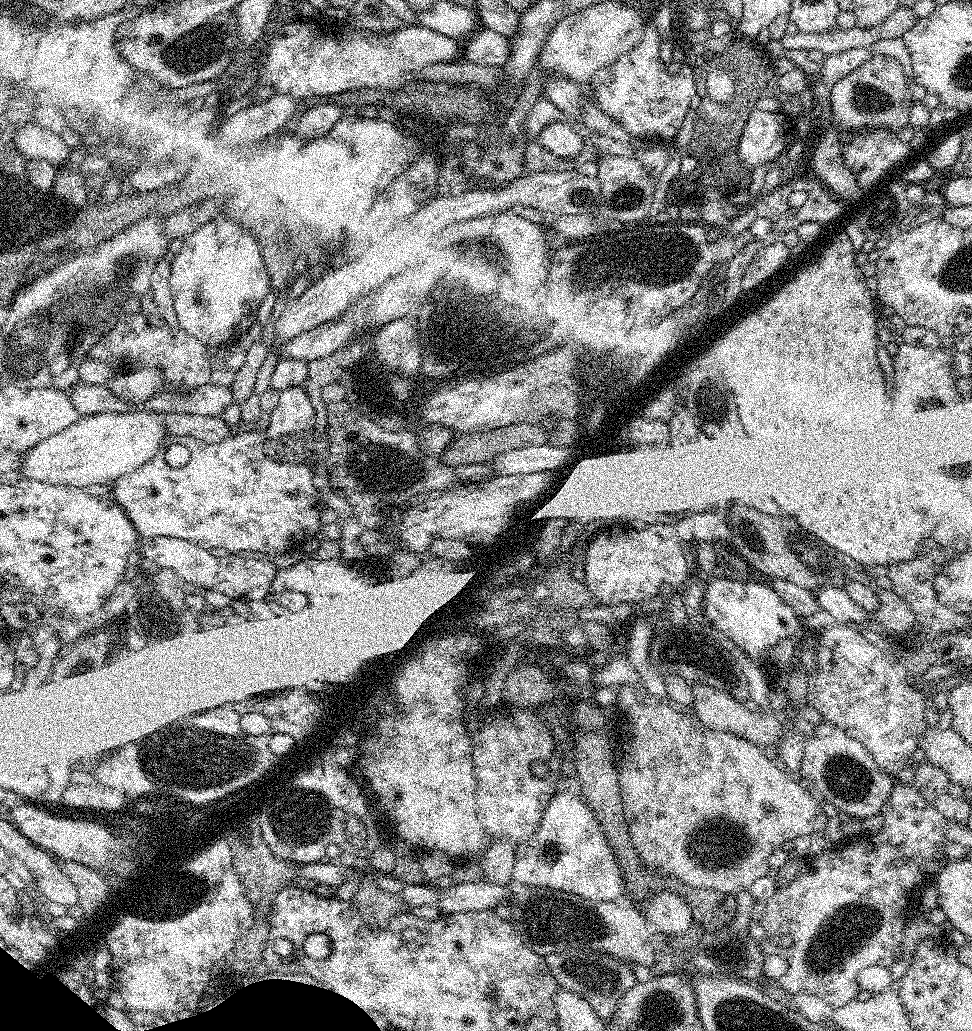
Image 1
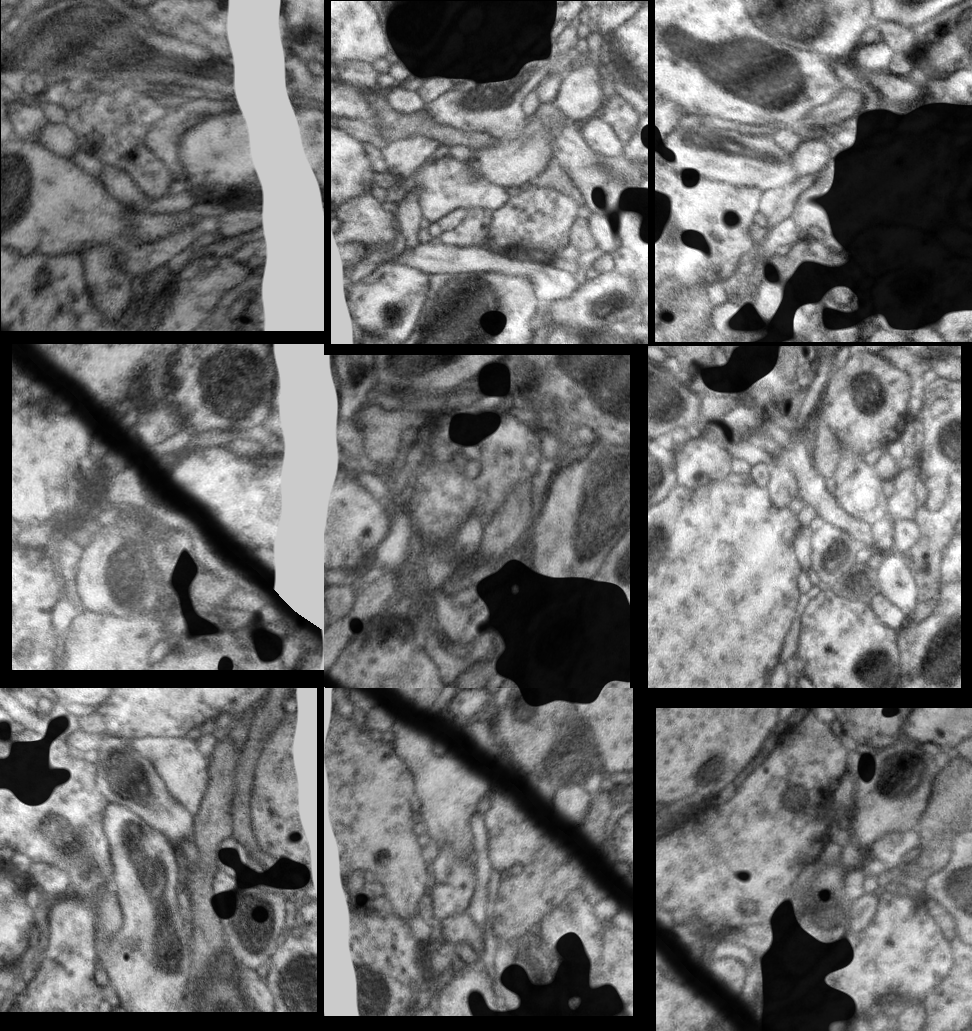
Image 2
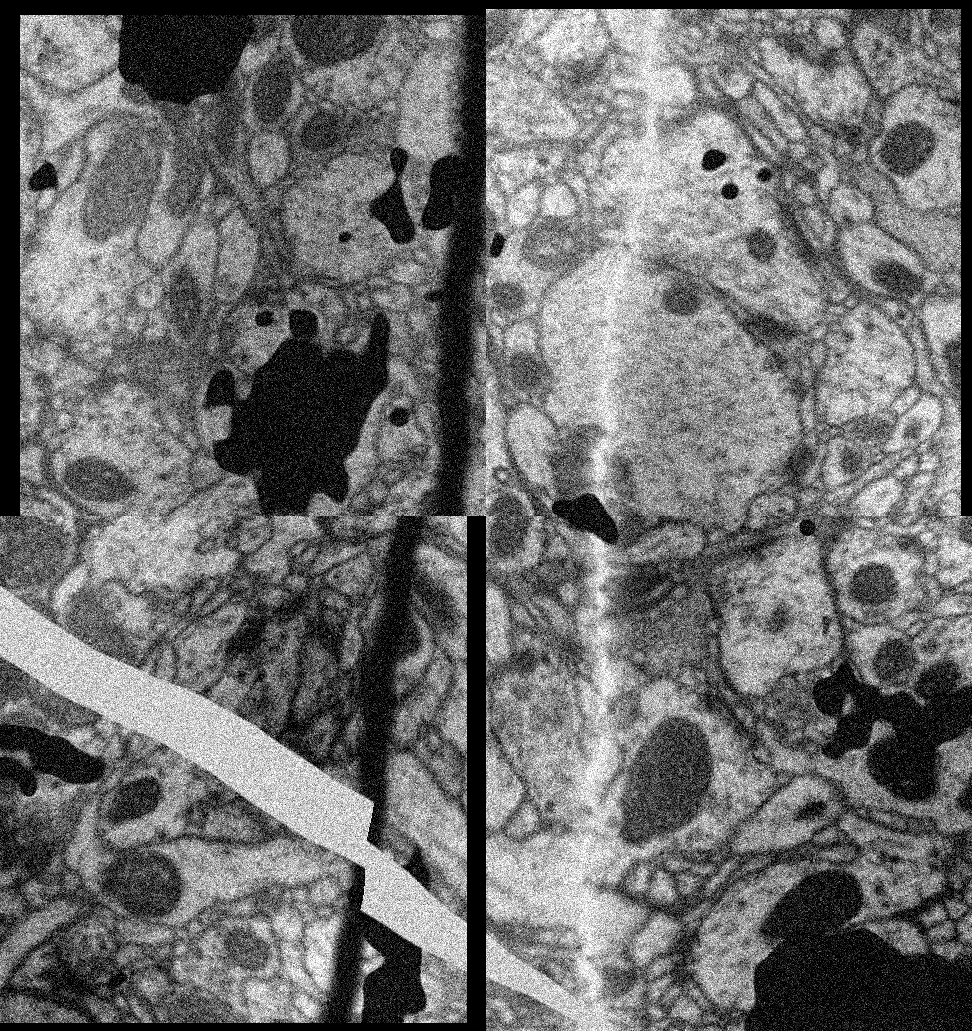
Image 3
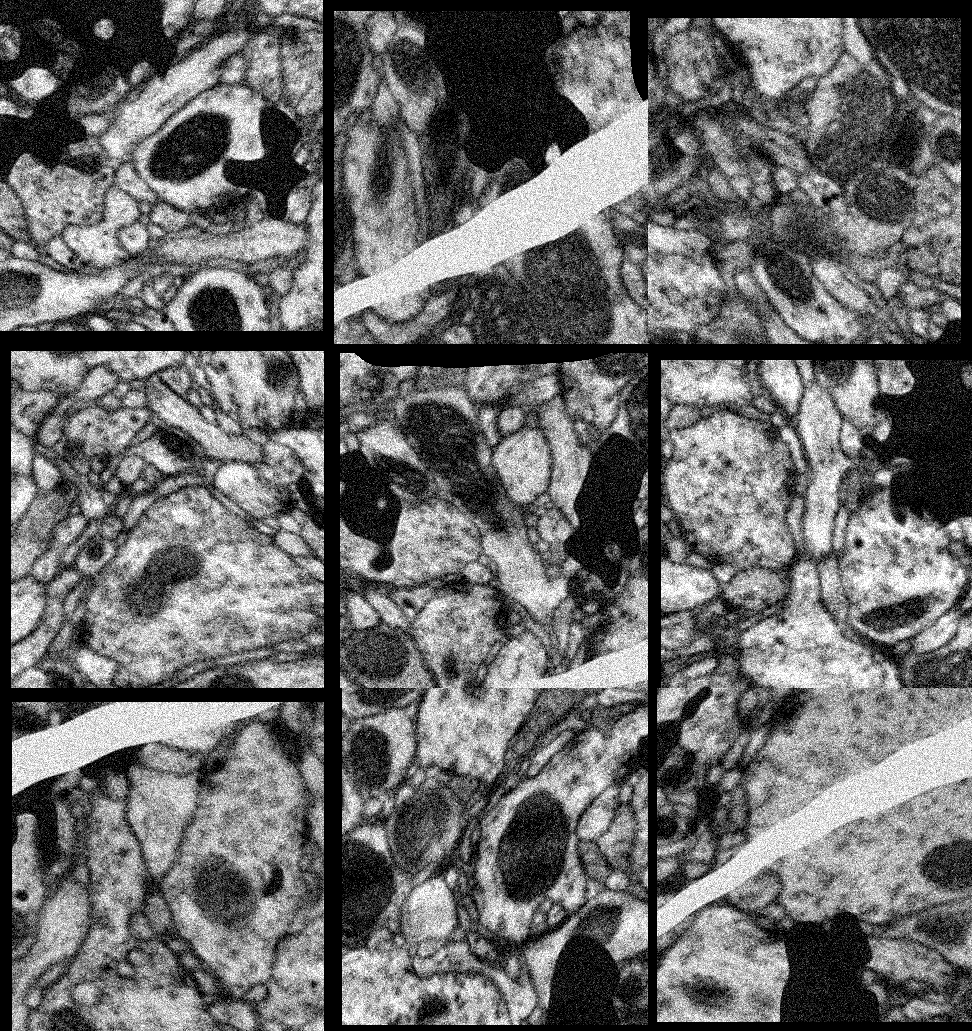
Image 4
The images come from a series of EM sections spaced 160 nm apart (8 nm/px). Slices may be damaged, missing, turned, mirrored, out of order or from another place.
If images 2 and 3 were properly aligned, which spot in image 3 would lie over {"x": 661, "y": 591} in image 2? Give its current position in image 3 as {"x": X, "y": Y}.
{"x": 629, "y": 432}

